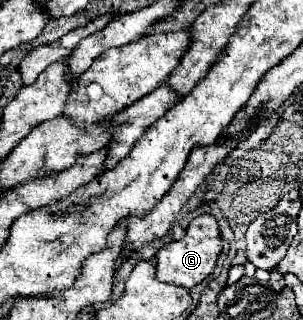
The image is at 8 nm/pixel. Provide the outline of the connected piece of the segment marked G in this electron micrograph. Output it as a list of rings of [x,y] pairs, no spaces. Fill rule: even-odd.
[[[213,215],[195,217],[181,241],[165,243],[157,251],[157,279],[171,285],[181,285],[185,289],[193,289],[213,271],[219,253],[221,253],[221,235],[215,217]]]

